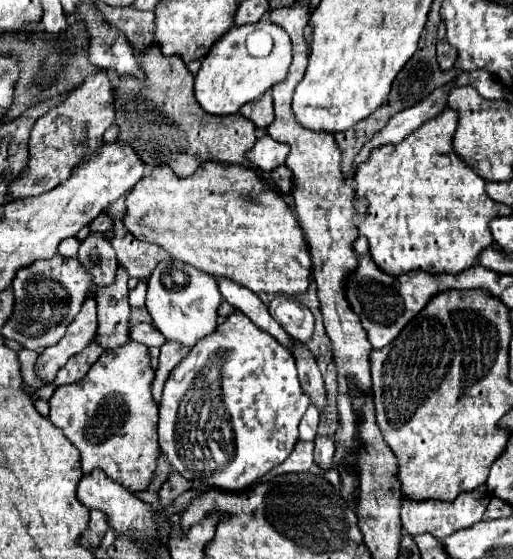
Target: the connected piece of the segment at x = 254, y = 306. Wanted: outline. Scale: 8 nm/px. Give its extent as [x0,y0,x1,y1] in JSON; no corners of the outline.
[218,278,294,348]

